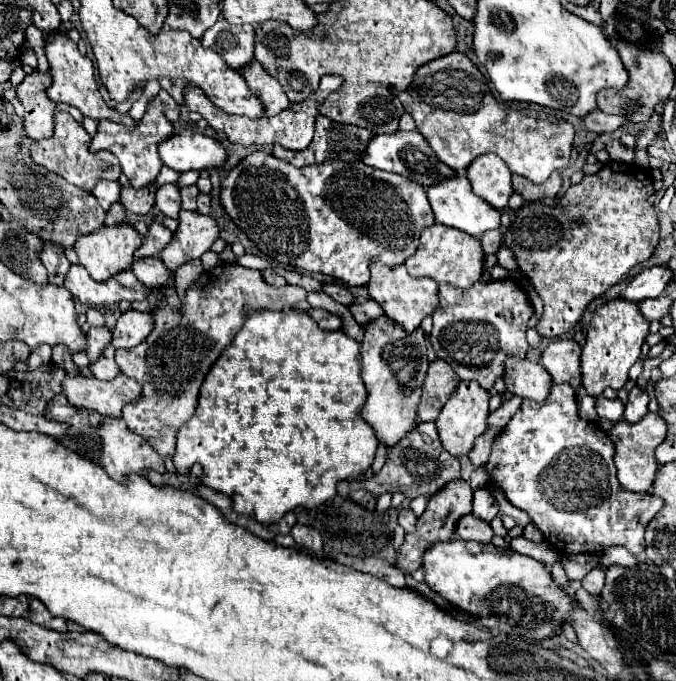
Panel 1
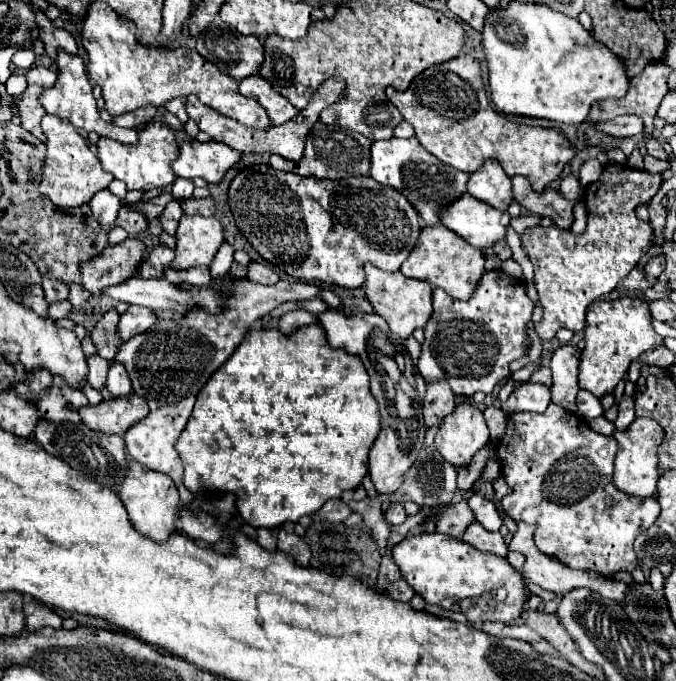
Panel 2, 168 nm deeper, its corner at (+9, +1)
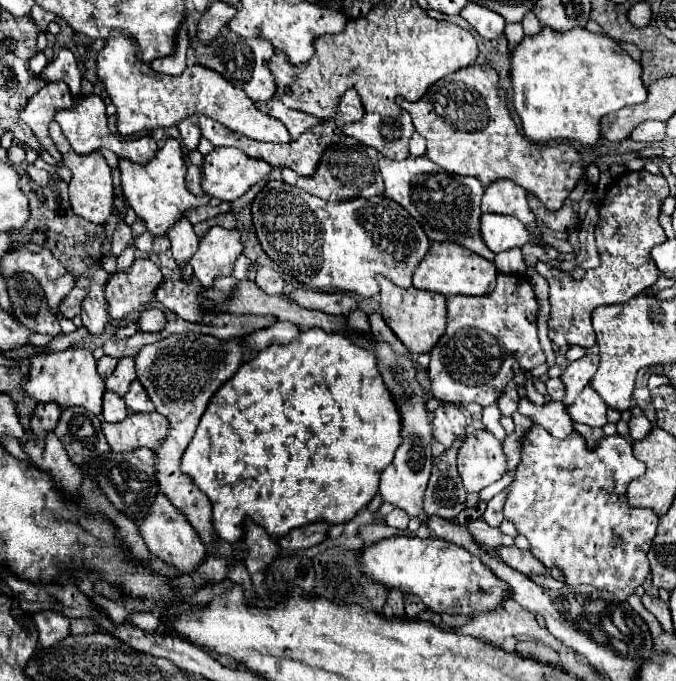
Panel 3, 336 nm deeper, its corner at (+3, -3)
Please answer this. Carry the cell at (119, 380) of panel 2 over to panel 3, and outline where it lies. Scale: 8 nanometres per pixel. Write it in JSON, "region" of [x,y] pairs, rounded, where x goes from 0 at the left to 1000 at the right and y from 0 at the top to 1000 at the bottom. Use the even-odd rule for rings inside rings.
{"region":[[[198,558],[192,564],[192,573],[183,579],[183,590],[198,605],[225,605],[228,602],[228,593],[222,590],[216,573],[210,570],[210,564],[204,558]]]}

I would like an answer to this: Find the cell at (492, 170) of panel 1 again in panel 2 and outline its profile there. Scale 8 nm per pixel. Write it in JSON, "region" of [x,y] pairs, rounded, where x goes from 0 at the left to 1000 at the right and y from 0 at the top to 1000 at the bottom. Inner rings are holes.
{"region":[[[728,235],[716,238],[716,244],[695,258],[692,285],[737,308],[751,308],[760,297],[754,258],[749,258],[743,244]]]}

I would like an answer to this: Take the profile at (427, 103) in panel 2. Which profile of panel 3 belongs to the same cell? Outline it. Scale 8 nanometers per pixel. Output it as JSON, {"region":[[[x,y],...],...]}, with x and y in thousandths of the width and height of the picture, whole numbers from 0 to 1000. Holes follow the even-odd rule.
{"region":[[[695,94],[678,103],[669,117],[663,126],[657,120],[642,123],[618,150],[592,150],[609,170],[615,194],[630,203],[630,229],[639,238],[669,256],[701,258],[716,273],[743,261],[760,264],[775,279],[790,282],[811,308],[825,308],[862,258],[883,273],[886,247],[879,241],[864,245],[858,226],[846,214],[796,214],[763,191],[728,97]]]}

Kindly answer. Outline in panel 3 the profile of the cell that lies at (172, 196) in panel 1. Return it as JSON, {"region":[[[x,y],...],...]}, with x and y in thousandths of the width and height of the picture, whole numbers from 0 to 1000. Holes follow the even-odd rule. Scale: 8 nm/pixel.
{"region":[[[266,320],[251,338],[249,338],[249,349],[254,355],[254,373],[260,388],[275,388],[287,367],[293,364],[293,347],[287,341],[287,332],[278,320]]]}

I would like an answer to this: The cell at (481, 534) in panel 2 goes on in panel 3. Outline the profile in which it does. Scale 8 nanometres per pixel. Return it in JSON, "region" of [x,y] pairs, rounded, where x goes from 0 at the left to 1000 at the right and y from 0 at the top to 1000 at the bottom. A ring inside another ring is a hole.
{"region":[[[740,802],[734,808],[740,819],[760,837],[784,846],[784,843],[811,843],[811,837],[784,814],[784,808],[769,808],[763,802]]]}

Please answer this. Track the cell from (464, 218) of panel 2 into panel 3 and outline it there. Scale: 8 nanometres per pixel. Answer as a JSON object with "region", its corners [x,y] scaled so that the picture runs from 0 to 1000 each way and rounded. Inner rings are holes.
{"region":[[[713,314],[713,352],[728,370],[746,370],[757,364],[772,364],[778,355],[790,352],[796,358],[796,347],[784,347],[772,326],[763,320],[749,320],[746,314]]]}

